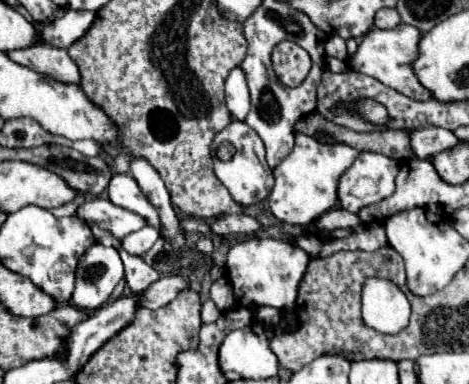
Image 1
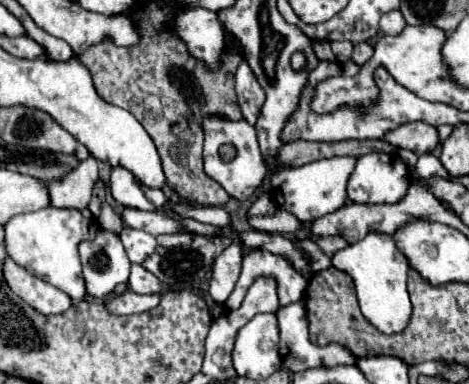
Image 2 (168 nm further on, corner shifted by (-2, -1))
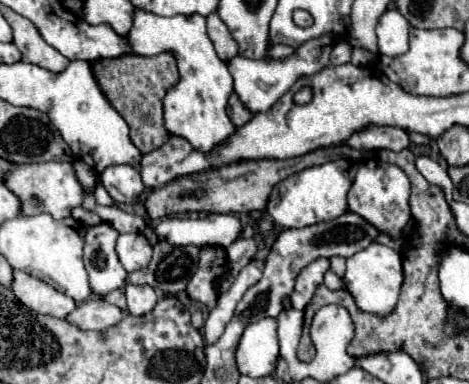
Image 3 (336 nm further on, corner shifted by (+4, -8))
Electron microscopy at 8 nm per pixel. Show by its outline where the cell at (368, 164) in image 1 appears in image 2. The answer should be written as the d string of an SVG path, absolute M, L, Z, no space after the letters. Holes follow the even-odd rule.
M367 153L357 159L347 195L355 203L395 203L407 193L409 183L409 167L399 157Z

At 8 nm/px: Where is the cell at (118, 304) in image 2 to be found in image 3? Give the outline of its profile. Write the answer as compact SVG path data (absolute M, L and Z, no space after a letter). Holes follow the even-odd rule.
M91 298L81 302L65 320L79 330L105 330L119 320L123 320L127 312L121 312L119 308L113 308L111 304L105 304L103 298Z

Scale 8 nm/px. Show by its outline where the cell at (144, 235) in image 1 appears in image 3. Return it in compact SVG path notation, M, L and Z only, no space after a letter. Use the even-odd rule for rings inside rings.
M121 234L117 240L117 254L127 272L147 268L153 248L143 234Z

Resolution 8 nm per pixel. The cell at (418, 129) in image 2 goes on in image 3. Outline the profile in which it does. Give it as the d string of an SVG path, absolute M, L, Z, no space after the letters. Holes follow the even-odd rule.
M367 126L345 142L347 146L355 150L403 150L409 146L409 136L403 128L397 126Z

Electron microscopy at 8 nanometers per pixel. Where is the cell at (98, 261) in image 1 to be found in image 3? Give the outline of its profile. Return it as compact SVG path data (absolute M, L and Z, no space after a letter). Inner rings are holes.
M107 222L87 228L85 268L89 272L91 290L99 296L105 296L113 290L123 288L127 280L127 272L121 266L119 256L115 252L117 236L119 232Z

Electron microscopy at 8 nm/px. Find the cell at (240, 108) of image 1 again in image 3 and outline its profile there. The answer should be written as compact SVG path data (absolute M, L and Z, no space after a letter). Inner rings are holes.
M319 36L319 38L311 38L307 42L303 42L301 46L295 48L295 52L287 58L275 60L275 58L263 58L263 60L251 60L251 58L243 58L243 56L235 56L231 58L229 64L229 72L235 80L235 92L239 94L241 102L253 112L265 112L269 110L285 92L289 92L289 88L301 78L301 76L313 76L319 70L329 66L329 54L331 54L331 42L335 42L335 38L331 36Z

